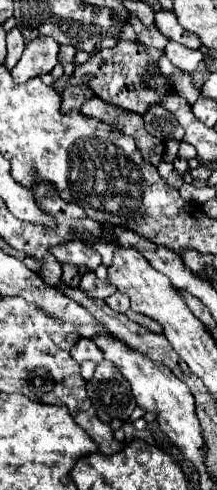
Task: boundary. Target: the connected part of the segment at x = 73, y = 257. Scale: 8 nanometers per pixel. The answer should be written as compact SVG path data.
M66 241L58 247L50 247L50 253L60 261L60 263L74 263L74 265L88 265L88 271L94 271L100 265L98 253L94 253L88 245L82 241Z

